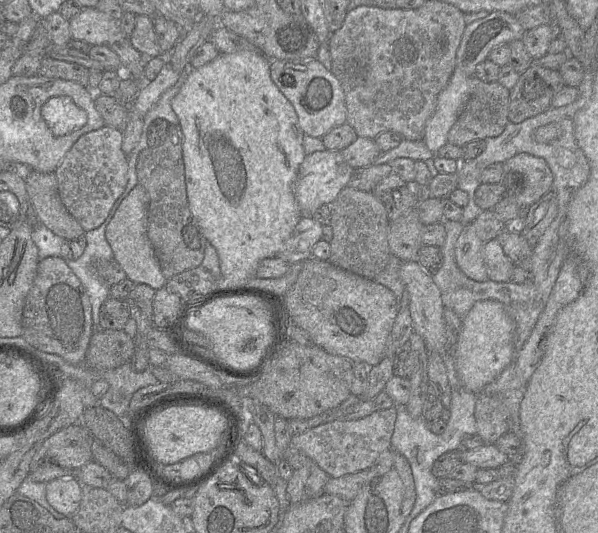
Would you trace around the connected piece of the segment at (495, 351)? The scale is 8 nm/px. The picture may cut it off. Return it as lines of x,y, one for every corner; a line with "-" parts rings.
495,300
477,301
461,321
461,332
454,347
456,370
462,386
469,392
479,393
515,360
515,323
504,305

